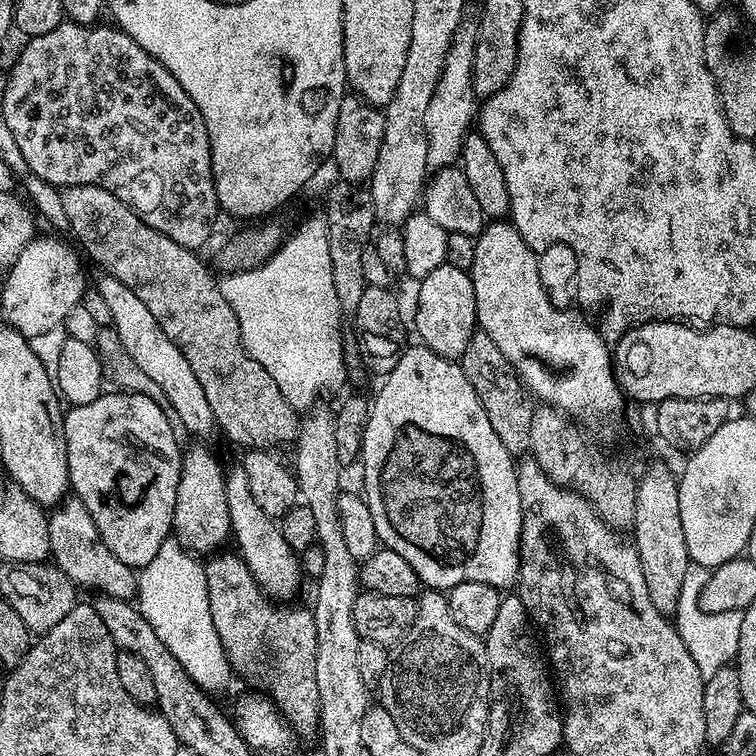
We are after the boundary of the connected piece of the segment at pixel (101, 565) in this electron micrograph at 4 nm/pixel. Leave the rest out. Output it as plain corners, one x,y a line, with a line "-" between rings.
69,495
51,509
48,533
51,559
57,568
61,568
70,577
73,584
81,589
93,588
93,593
120,600
131,601
137,595
137,573
130,566
126,566
122,558
114,558
106,542
102,542
98,526
94,526
94,522
88,517
86,506
76,495

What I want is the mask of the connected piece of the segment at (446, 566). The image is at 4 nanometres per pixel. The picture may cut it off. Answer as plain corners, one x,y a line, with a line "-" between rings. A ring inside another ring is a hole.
423,346
405,347
402,358
398,358
398,366
383,377
384,385
380,388
376,400
371,401
368,410
368,425
364,435
364,464
363,495
370,506
370,514
374,514
374,530
378,534
380,544
394,550
394,554
402,554
410,566
414,566
414,574
418,574
421,585
432,590
447,590
462,582
482,582
486,586
494,586
508,590
516,583
516,575
520,572
520,535
522,534
522,498
518,494
518,478
516,477
517,461
508,453
506,446
498,434
494,434
494,426
490,426
490,418
486,418
486,410
474,390
470,386
470,378
455,360
447,360
434,350

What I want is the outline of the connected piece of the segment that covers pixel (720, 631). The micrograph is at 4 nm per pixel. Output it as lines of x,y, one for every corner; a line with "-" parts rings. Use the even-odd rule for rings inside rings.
689,567
686,578
682,581
682,594
678,594
678,606
674,617
678,634
682,642
686,642
686,650
690,650
690,658
694,658
698,670
705,678
718,674
718,670
729,667
735,661
744,617
744,613
738,610
726,610
722,614
710,614
702,610
700,595
709,575
707,568

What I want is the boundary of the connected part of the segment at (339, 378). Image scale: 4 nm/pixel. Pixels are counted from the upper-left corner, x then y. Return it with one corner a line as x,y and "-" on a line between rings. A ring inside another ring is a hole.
317,214
302,221
262,266
245,272
229,272
223,278
225,280
219,281
222,298
230,302
230,310
234,310
234,318
238,318
245,350
258,366
262,366
262,370
266,370
266,374
270,374
270,378
274,378
274,382
278,382
282,398
286,398
297,413
315,409
316,399
327,388
345,383
344,332
340,328
342,313
338,294
334,294
334,274
330,274
328,222
323,215

